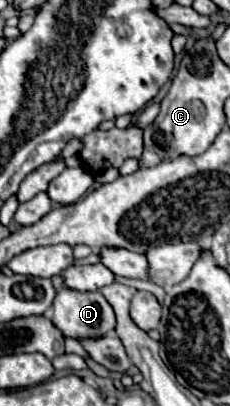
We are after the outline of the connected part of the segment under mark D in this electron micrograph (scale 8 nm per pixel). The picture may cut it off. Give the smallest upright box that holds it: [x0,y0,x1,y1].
[52,287,116,337]

